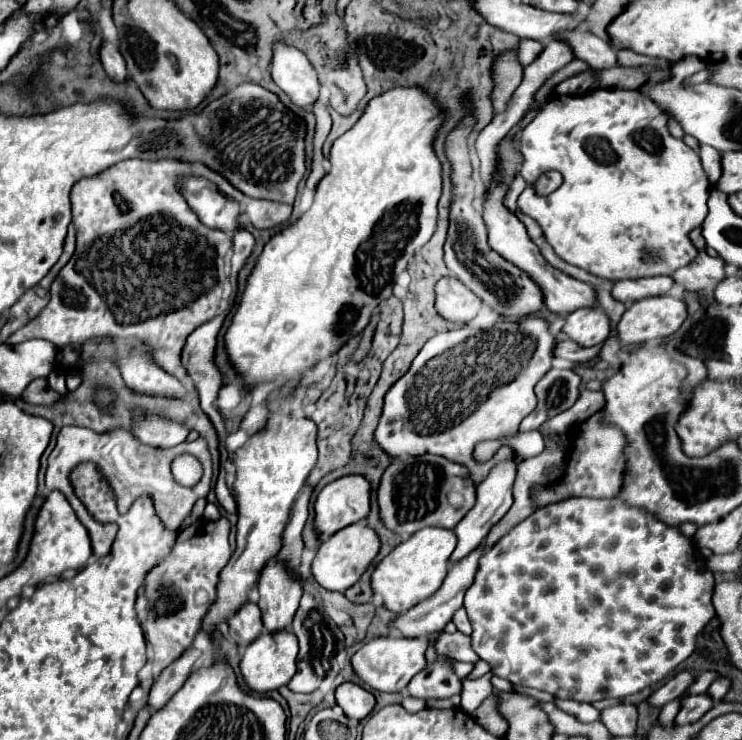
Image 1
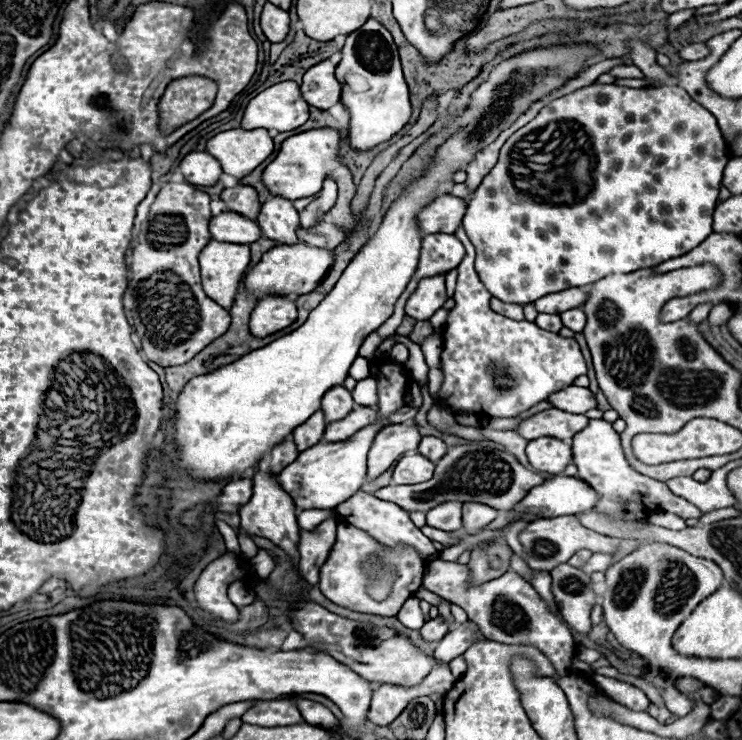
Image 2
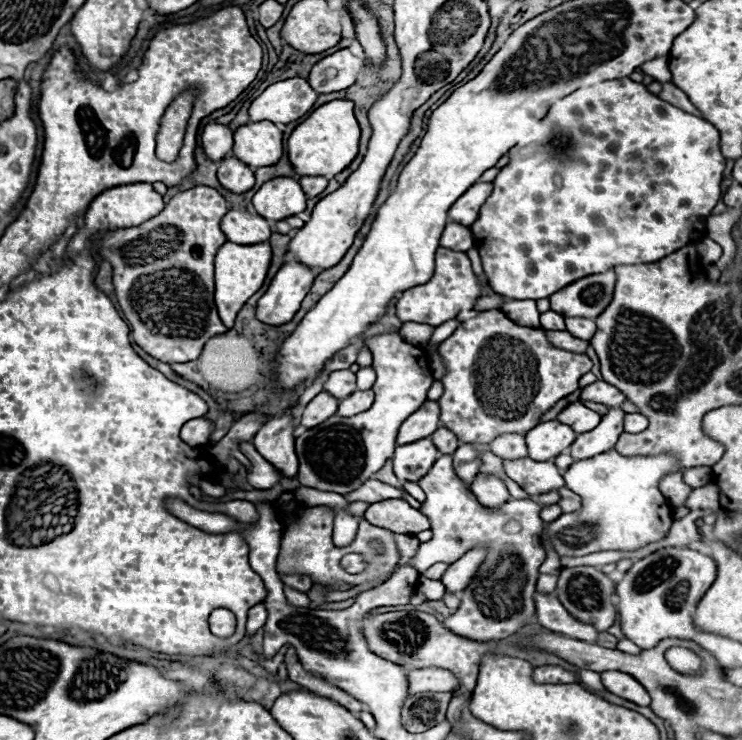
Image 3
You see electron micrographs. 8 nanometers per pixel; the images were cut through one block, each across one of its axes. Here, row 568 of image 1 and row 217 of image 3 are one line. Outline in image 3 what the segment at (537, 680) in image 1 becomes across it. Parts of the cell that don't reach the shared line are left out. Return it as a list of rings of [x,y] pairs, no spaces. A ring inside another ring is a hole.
[[[620,78],[620,80],[606,80],[598,88],[594,88],[592,94],[584,94],[582,90],[576,90],[562,100],[554,102],[546,116],[536,124],[534,134],[530,136],[530,142],[522,146],[518,152],[510,150],[508,152],[508,164],[500,168],[496,178],[492,180],[492,194],[480,208],[478,220],[470,226],[476,238],[476,248],[480,250],[482,258],[482,268],[484,274],[490,282],[490,288],[496,294],[502,294],[506,298],[530,298],[530,300],[540,300],[548,298],[560,288],[586,278],[590,274],[600,274],[606,272],[614,266],[620,264],[648,264],[648,262],[658,262],[660,258],[684,248],[686,244],[700,242],[700,238],[706,234],[706,220],[712,214],[712,208],[722,196],[720,182],[722,182],[722,172],[726,168],[726,158],[720,152],[720,134],[714,124],[706,122],[704,118],[698,118],[694,114],[688,114],[658,96],[650,94],[644,84],[634,82],[630,78]]]

